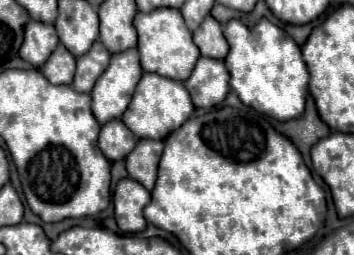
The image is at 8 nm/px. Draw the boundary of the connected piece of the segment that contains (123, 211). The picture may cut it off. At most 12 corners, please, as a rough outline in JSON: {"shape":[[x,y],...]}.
{"shape":[[134,179],[118,181],[114,217],[124,233],[146,227],[150,193]]}

